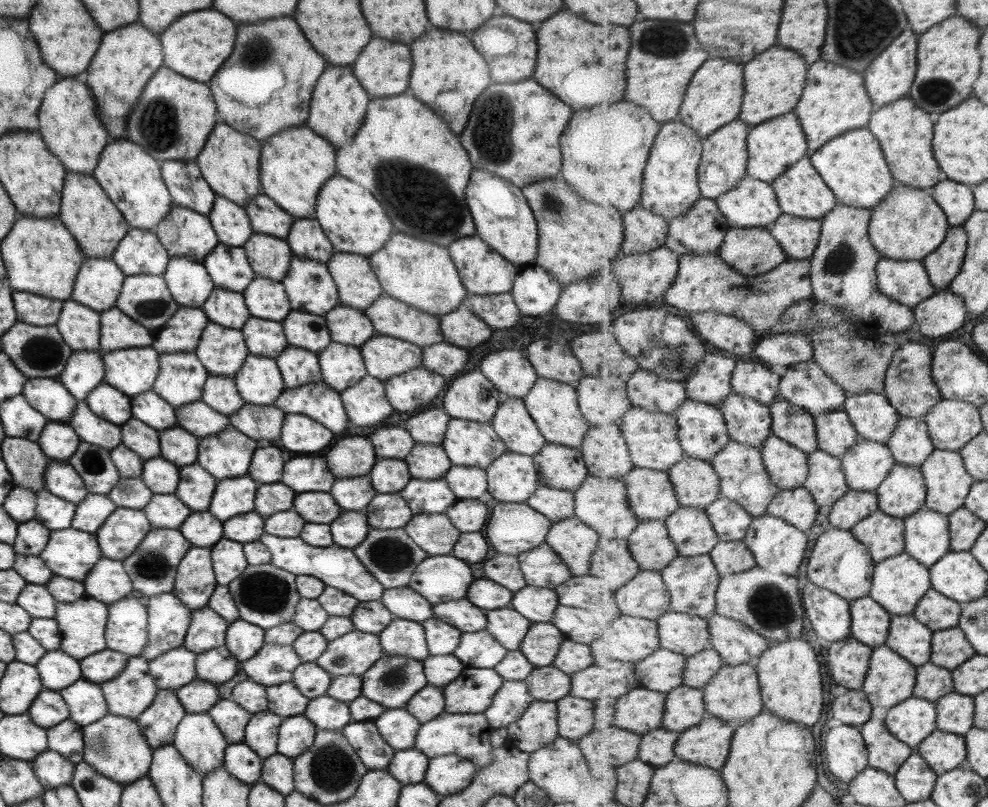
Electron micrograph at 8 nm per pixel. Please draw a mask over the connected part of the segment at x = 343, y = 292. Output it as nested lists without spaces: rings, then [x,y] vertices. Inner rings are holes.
[[[335,251],[325,265],[335,283],[339,304],[364,311],[383,294],[368,257]]]

